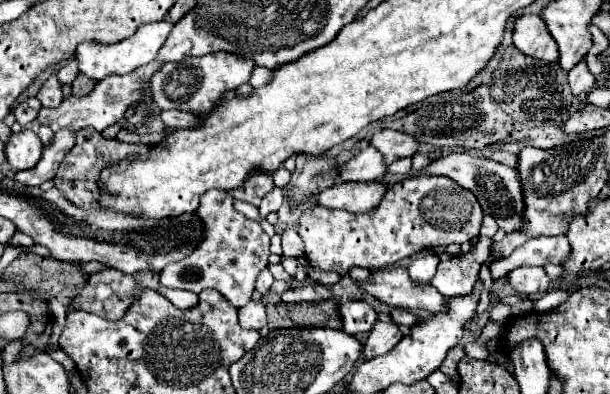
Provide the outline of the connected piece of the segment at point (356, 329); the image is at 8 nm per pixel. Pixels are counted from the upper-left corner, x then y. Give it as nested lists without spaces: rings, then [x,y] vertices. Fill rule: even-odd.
[[[364,300],[344,302],[340,306],[340,314],[342,314],[342,322],[344,322],[344,332],[348,332],[348,334],[370,332],[378,320],[376,310]]]

